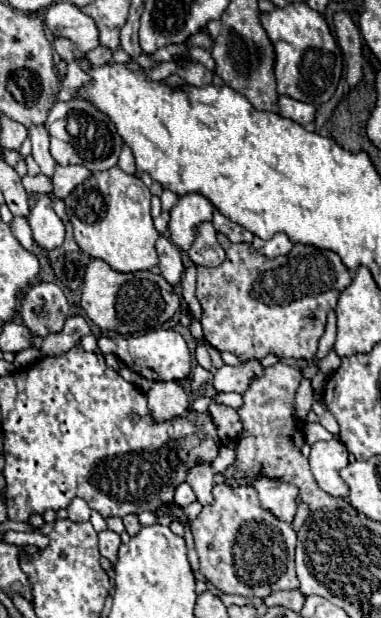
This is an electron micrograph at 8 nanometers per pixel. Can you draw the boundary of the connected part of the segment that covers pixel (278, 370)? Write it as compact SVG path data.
M284 363L266 367L264 375L252 381L248 391L244 393L244 405L238 409L238 413L242 415L242 423L244 423L244 433L238 441L238 457L232 467L242 469L248 479L256 479L262 475L262 477L278 477L278 479L294 483L300 491L298 493L300 501L308 503L312 511L346 509L348 513L356 513L346 501L338 501L326 495L318 487L306 457L302 457L300 453L300 447L304 445L304 433L298 431L300 425L294 419L294 411L292 411L292 399L294 399L294 393L300 381L302 381L300 369L284 365Z

